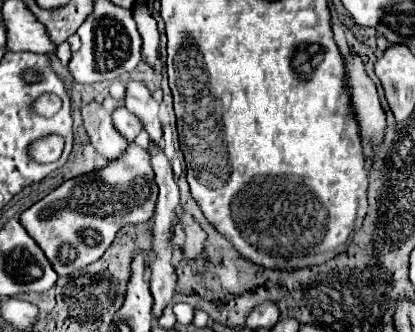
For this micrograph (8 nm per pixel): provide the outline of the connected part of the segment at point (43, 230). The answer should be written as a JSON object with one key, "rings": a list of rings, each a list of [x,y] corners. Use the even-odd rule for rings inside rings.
{"rings":[[[129,144],[125,156],[117,162],[107,164],[99,172],[67,180],[43,200],[35,202],[21,214],[21,224],[45,252],[53,270],[59,276],[69,276],[97,262],[121,226],[149,222],[155,204],[157,184],[153,180],[149,152],[137,144]]]}

